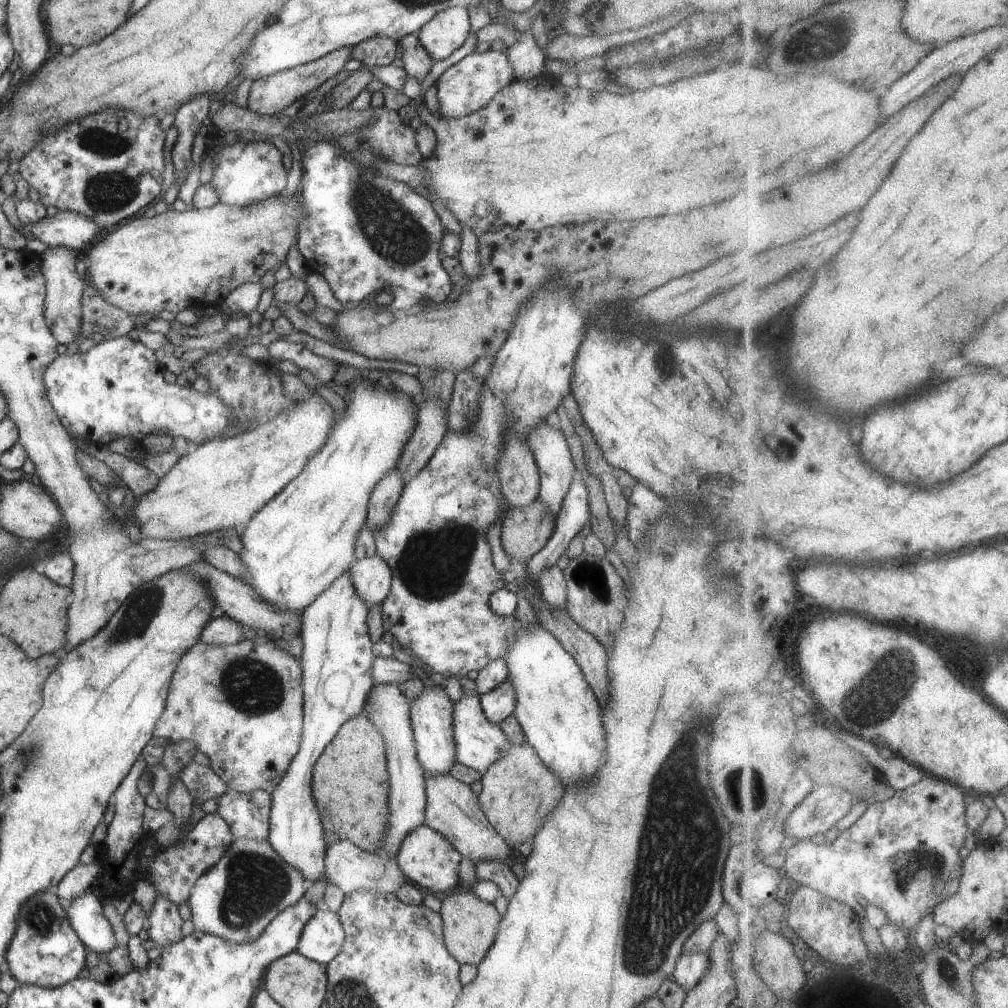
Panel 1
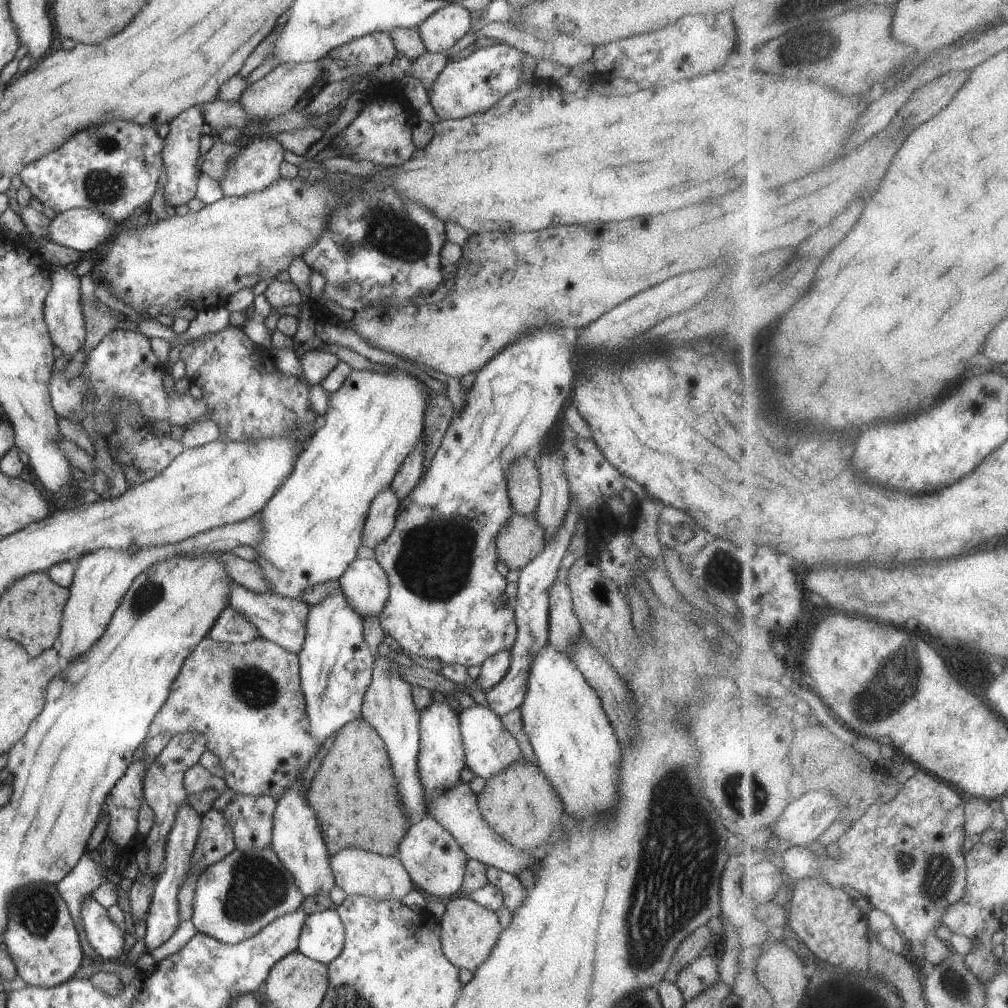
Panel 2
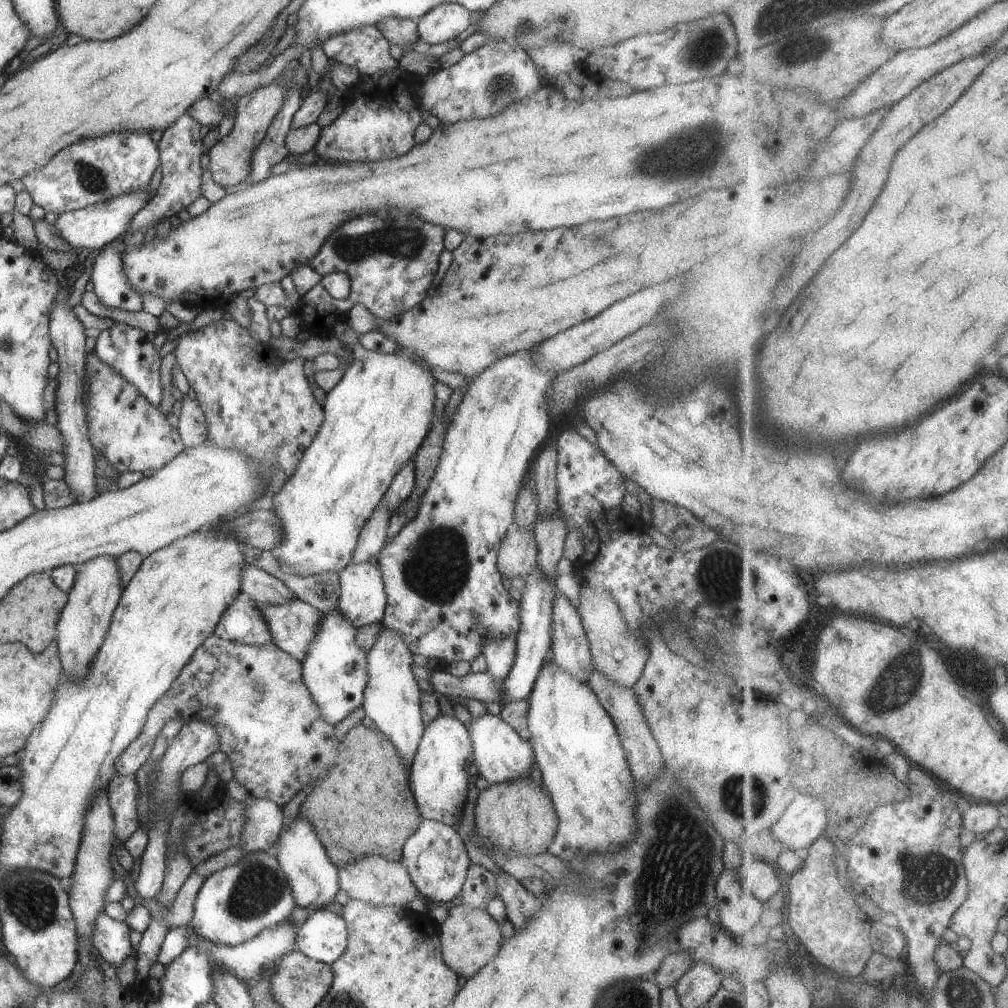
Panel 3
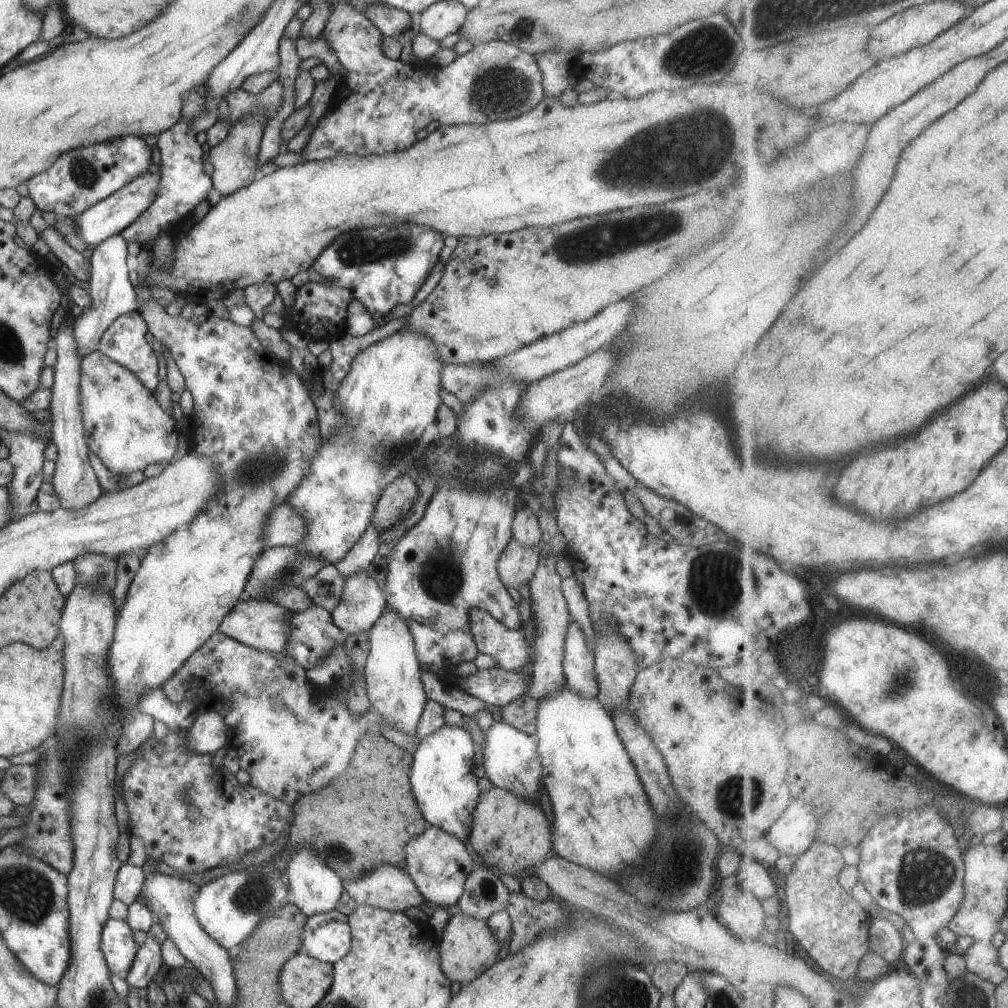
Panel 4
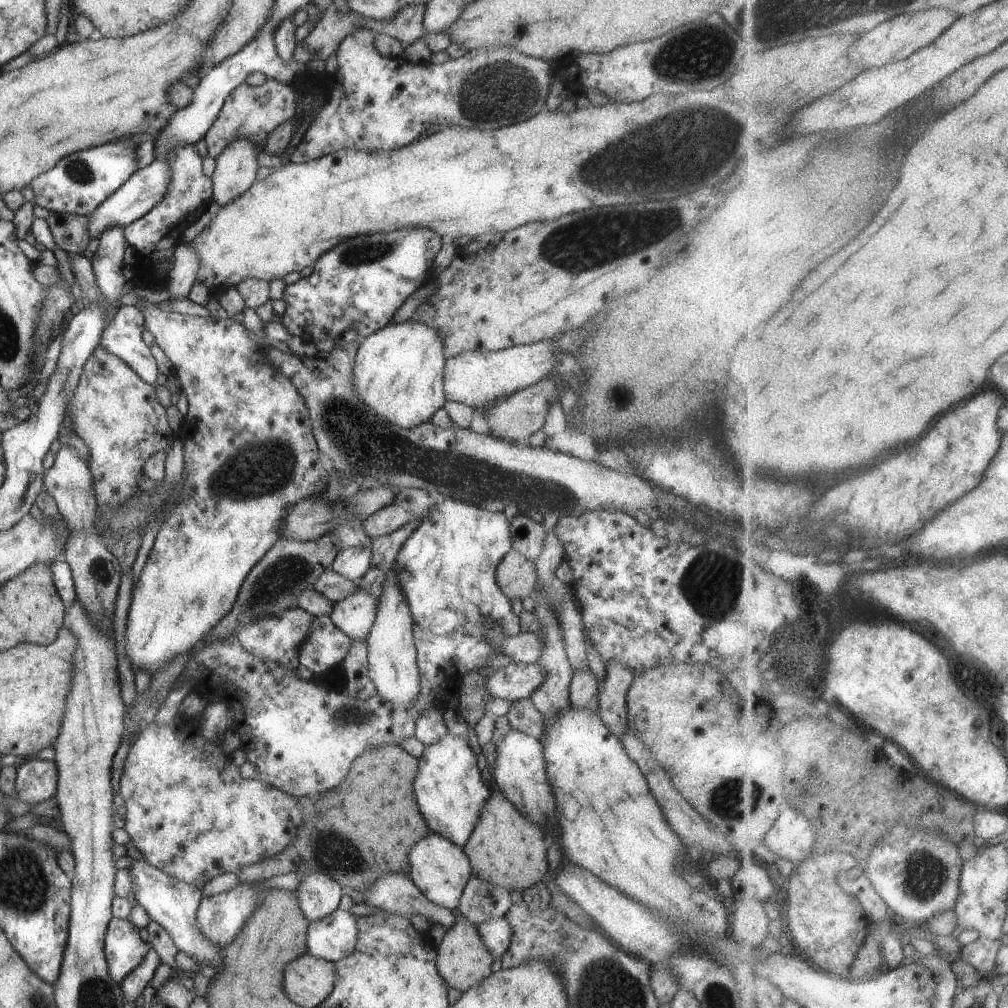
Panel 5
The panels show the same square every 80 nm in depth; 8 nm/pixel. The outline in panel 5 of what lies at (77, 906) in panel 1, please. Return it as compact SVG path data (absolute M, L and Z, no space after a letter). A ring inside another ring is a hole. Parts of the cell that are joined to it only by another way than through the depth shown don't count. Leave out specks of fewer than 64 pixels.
M112 917L107 926L103 945L109 975L120 985L151 949L148 941L140 937L140 929L130 919Z

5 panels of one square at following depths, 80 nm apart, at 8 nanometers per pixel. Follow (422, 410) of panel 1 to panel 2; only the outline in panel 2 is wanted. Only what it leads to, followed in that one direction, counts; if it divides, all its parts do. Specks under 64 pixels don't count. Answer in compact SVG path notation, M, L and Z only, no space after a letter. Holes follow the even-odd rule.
M423 436L413 451L405 458L402 466L398 469L396 476L390 484L391 489L396 493L398 500L403 500L412 492L412 489L419 483L422 474L422 461L425 457L425 443Z

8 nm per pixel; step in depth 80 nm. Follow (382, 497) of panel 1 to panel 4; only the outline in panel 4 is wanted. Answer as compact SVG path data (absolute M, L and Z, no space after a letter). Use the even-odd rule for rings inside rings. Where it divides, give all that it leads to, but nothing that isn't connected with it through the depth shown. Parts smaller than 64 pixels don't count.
M371 524L364 531L364 534L356 541L356 544L343 556L343 559L337 560L334 564L336 570L347 575L356 575L361 571L367 571L368 566L372 564L374 556L380 546L380 534Z

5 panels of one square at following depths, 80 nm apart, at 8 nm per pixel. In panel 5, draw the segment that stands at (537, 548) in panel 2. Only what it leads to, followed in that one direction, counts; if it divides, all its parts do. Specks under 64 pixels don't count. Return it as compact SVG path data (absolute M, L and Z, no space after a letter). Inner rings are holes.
M514 550L500 561L495 573L498 586L510 602L531 597L537 586L535 564Z

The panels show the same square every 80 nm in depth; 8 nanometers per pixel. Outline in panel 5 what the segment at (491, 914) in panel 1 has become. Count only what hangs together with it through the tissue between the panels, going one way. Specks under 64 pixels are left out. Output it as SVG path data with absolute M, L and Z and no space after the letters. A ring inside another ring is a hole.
M460 916L454 926L451 926L443 936L442 943L436 947L437 958L435 960L438 974L444 979L449 988L456 988L464 994L469 988L479 985L486 980L492 972L492 963L496 960L493 954L481 940L477 931L477 925L466 917Z

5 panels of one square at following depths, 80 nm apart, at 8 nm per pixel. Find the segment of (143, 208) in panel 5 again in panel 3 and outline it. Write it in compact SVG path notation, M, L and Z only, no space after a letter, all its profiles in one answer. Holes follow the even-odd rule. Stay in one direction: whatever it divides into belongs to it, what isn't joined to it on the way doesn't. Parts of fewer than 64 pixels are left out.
M136 190L100 204L89 205L88 207L66 212L58 216L54 228L60 236L62 242L73 248L104 249L104 246L116 241L117 238L126 230L126 226L131 224L132 218L136 216L150 200L149 190Z

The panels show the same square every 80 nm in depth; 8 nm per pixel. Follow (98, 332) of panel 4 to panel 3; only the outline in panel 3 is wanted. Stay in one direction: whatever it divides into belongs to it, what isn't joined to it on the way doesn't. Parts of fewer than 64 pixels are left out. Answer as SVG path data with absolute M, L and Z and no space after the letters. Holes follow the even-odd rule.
M116 240L102 249L94 261L90 281L94 294L107 309L120 308L128 312L139 312L143 310L141 296L128 284L122 270L120 254L125 245L124 241Z

